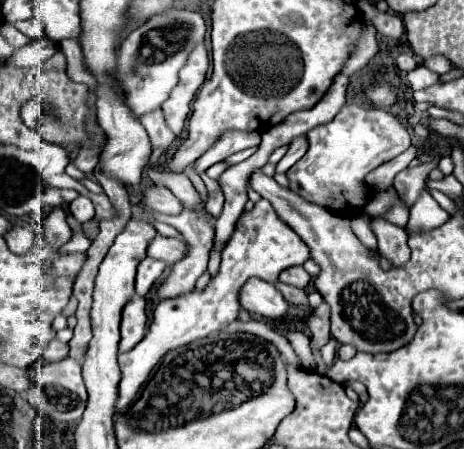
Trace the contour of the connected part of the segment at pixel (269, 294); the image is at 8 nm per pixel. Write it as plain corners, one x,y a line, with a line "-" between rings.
252,278
240,292
242,308
266,320
282,320
288,314
288,302
274,288
274,284

